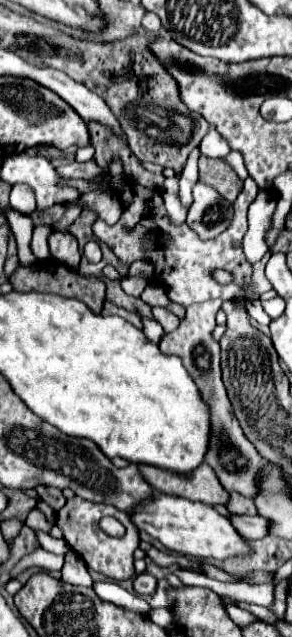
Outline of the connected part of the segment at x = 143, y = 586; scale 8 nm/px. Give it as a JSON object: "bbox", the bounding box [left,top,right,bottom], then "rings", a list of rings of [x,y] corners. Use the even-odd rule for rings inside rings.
{"bbox":[133,574,157,596],"rings":[[[139,574],[133,580],[133,588],[139,596],[153,596],[157,590],[157,578],[153,578],[151,574]]]}

